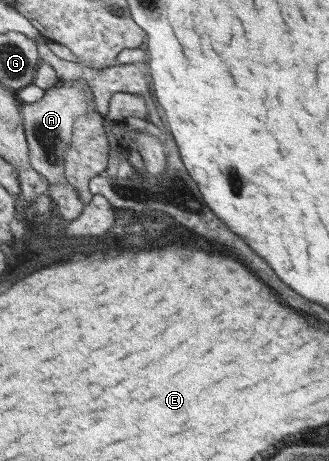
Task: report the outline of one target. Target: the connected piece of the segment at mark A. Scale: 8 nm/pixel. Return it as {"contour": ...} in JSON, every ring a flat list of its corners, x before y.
{"contour":[[60,81,56,86,45,91,37,102,21,107,25,122,26,136,30,143,30,163,42,175,46,175,52,184,68,181,66,177,66,150,72,144,74,122,80,116,88,114,88,99,82,83]]}

